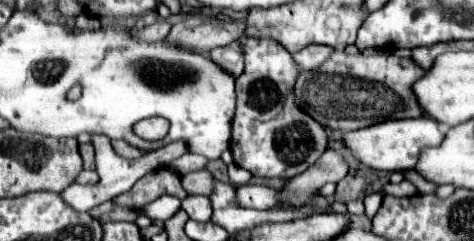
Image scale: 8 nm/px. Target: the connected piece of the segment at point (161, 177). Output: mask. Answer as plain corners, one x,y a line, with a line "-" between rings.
170,169
150,171
150,175
144,175
142,179
134,183
132,191
118,195
116,199
112,199
112,203
120,207
128,207
128,209
140,209
142,205
162,195
174,195
178,199
184,199
188,195
180,183
180,175
176,175

